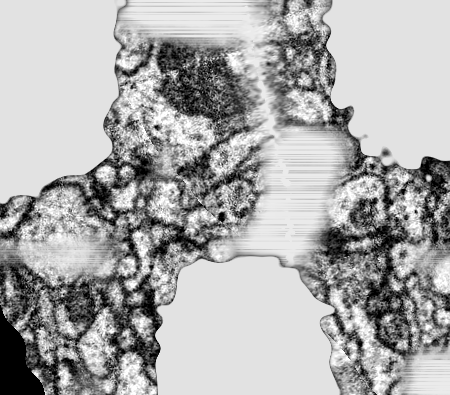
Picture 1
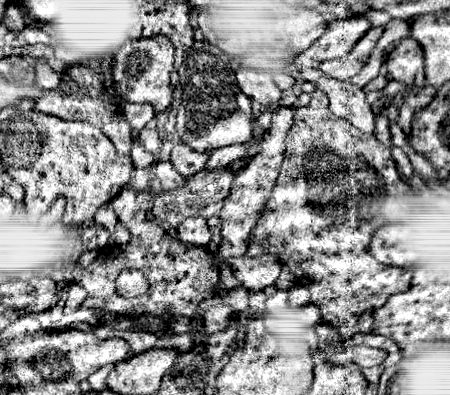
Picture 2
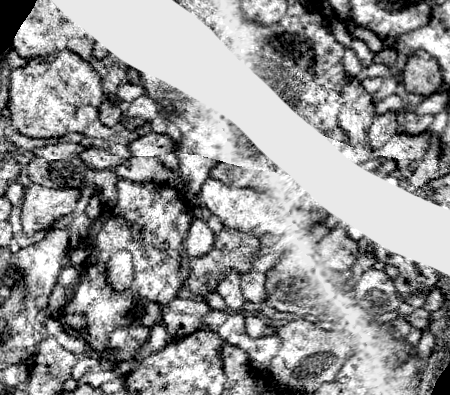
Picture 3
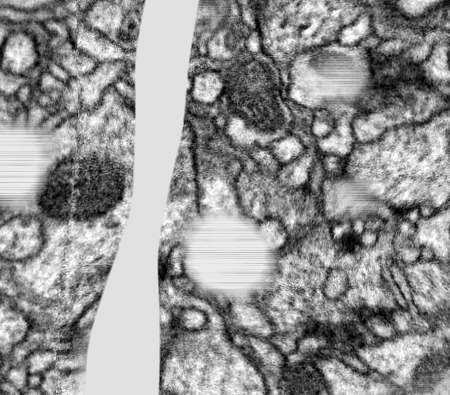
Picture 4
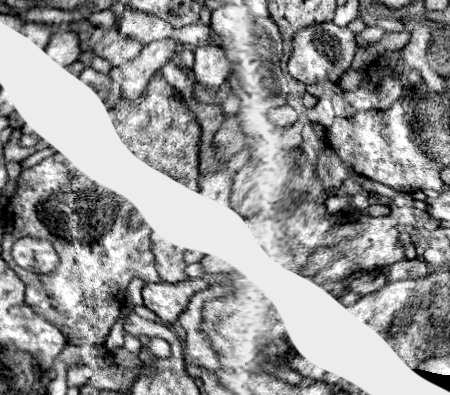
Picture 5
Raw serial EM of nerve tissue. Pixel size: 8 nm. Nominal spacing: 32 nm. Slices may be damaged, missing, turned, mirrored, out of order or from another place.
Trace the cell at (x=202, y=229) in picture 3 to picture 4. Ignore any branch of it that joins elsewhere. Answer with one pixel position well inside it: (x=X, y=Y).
(x=271, y=237)

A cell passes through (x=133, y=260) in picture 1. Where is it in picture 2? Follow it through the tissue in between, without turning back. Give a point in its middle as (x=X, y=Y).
(x=214, y=320)

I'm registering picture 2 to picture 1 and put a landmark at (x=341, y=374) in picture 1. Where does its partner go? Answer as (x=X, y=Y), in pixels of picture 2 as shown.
(x=36, y=141)

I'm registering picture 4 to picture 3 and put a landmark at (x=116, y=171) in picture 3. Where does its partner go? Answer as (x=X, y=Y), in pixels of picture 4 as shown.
(x=272, y=335)

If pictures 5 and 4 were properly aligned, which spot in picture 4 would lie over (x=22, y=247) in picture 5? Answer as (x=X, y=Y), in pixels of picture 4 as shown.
(x=6, y=230)

